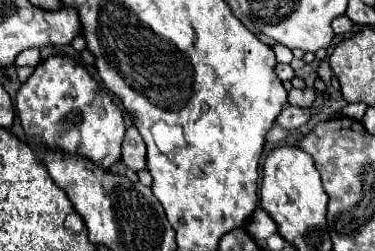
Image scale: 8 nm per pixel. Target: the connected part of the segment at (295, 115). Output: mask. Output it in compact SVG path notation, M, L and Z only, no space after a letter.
M285 107L279 117L277 117L277 125L283 127L285 131L293 131L299 129L301 125L305 125L309 121L311 113L309 109L301 109L301 107Z

